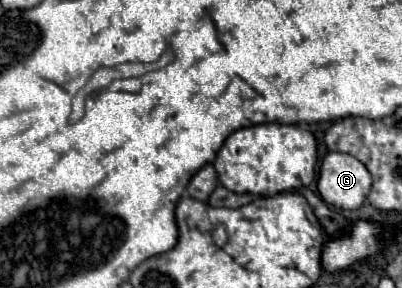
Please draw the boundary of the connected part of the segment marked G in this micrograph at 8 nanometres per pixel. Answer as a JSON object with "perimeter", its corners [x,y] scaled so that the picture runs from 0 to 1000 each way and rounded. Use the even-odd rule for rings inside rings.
{"perimeter":[[[818,531],[794,587],[789,656],[813,712],[893,726],[918,677],[923,608],[913,580],[863,531]]]}

